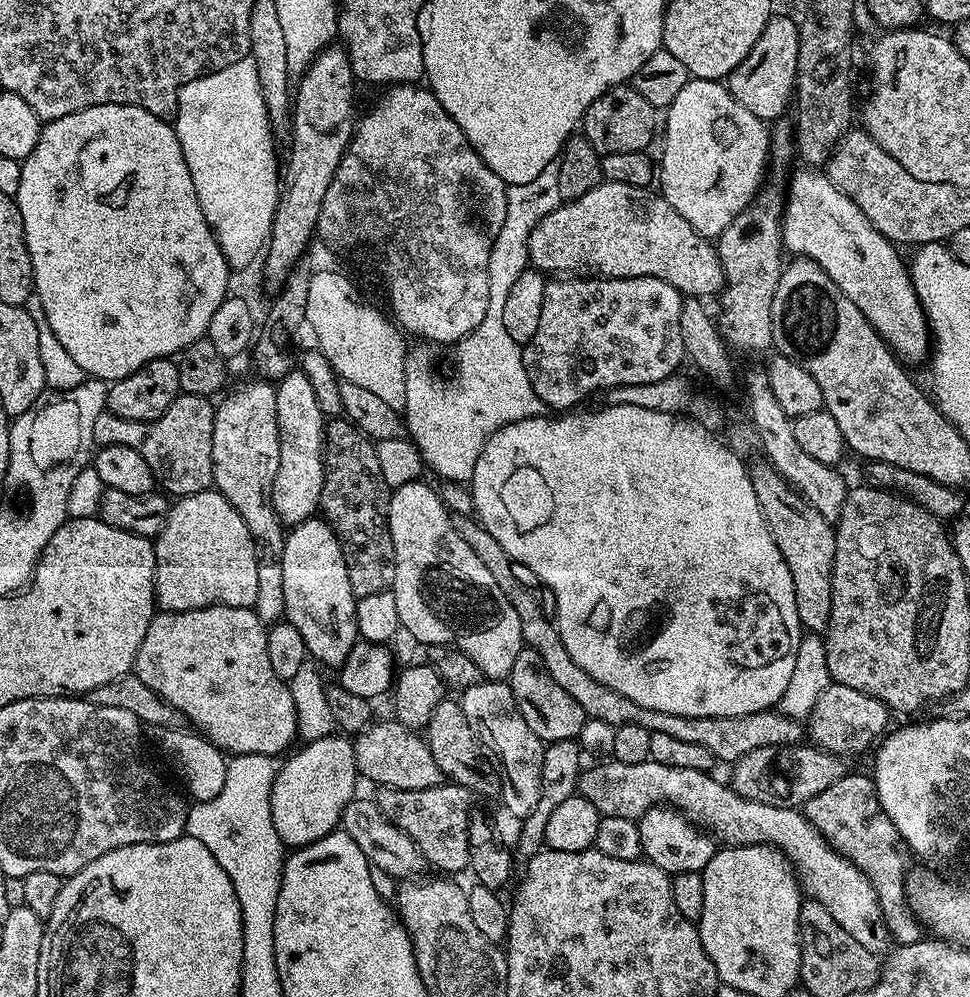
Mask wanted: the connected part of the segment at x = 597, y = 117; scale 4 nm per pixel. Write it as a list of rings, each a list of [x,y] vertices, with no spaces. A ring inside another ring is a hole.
[[[625,82],[606,90],[586,110],[582,121],[582,134],[594,146],[601,156],[610,154],[626,154],[627,152],[643,152],[654,135],[658,124],[658,110],[632,88],[631,83]]]

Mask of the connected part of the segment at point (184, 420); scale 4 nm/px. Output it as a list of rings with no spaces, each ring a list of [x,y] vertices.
[[[181,394],[168,407],[166,414],[150,422],[118,418],[113,412],[105,410],[95,419],[93,445],[109,448],[121,444],[130,446],[130,450],[138,450],[138,454],[146,458],[146,466],[150,466],[156,475],[157,485],[173,497],[209,491],[213,487],[212,435],[216,421],[216,408],[212,403],[207,396]]]

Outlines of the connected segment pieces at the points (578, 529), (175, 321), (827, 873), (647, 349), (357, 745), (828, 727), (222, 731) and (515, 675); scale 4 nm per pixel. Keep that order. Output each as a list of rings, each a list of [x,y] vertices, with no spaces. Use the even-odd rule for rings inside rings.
[[[608,404],[601,412],[573,411],[571,414],[545,414],[519,420],[513,424],[507,424],[505,428],[499,428],[484,444],[482,454],[474,466],[474,472],[470,481],[472,494],[472,506],[475,519],[480,525],[498,541],[498,546],[506,550],[506,554],[517,565],[525,564],[546,587],[552,591],[552,600],[556,603],[556,616],[554,612],[554,623],[570,658],[586,670],[590,678],[594,678],[600,684],[604,684],[610,690],[638,702],[638,706],[646,706],[650,710],[666,710],[666,714],[682,714],[690,718],[706,718],[707,716],[745,716],[755,712],[766,712],[775,709],[783,696],[783,691],[790,681],[791,671],[794,669],[795,655],[802,637],[802,625],[798,618],[798,606],[794,602],[794,578],[790,578],[790,566],[786,566],[786,558],[778,550],[774,542],[772,532],[768,528],[766,518],[758,506],[758,498],[754,494],[754,486],[749,469],[744,468],[745,461],[737,456],[727,443],[719,435],[713,434],[695,418],[675,412],[659,412],[658,410],[644,410],[642,406],[618,406]]]
[[[99,104],[79,108],[77,112],[47,121],[40,129],[37,145],[28,157],[20,160],[18,192],[14,199],[32,263],[34,296],[40,299],[40,308],[44,311],[43,323],[50,326],[54,338],[62,342],[70,358],[82,366],[85,377],[105,382],[121,380],[139,368],[144,368],[152,360],[175,357],[207,333],[210,318],[214,318],[214,310],[218,310],[218,306],[222,306],[229,295],[230,269],[220,243],[206,222],[206,214],[202,214],[202,206],[198,206],[198,194],[194,194],[194,182],[190,178],[176,129],[165,117],[150,114],[150,110],[142,106]]]
[[[609,759],[607,763],[585,767],[580,773],[578,785],[579,795],[594,802],[601,816],[639,821],[651,808],[671,806],[685,820],[692,821],[721,845],[741,848],[751,844],[771,844],[792,865],[803,895],[824,904],[834,922],[838,922],[850,938],[862,942],[862,946],[878,958],[889,951],[888,921],[884,918],[880,899],[868,876],[852,860],[829,846],[823,834],[804,817],[803,811],[766,806],[766,802],[750,802],[725,781],[723,784],[707,772],[662,766],[652,759],[637,764]]]
[[[633,276],[623,283],[628,288],[628,300],[616,300],[616,304],[624,304],[624,312],[632,312],[632,376],[628,380],[636,380],[640,384],[658,382],[667,376],[677,375],[680,363],[685,363],[686,353],[682,342],[682,293],[670,282],[662,282],[653,276]]]
[[[388,718],[385,724],[373,722],[355,737],[352,749],[356,755],[356,771],[361,777],[373,780],[373,785],[402,790],[426,790],[441,783],[442,774],[434,754],[430,754],[427,739],[413,729]]]
[[[832,682],[814,702],[813,710],[806,719],[806,732],[809,737],[812,735],[810,740],[815,747],[841,758],[849,758],[868,747],[871,749],[885,735],[889,727],[888,716],[890,709],[878,698],[862,690]]]
[[[210,606],[198,610],[186,610],[185,612],[161,611],[153,615],[150,626],[146,630],[146,638],[142,638],[142,646],[136,655],[134,675],[142,678],[142,682],[154,691],[171,708],[175,708],[181,717],[189,720],[191,727],[205,740],[211,742],[215,748],[219,748],[225,754],[232,756],[245,756],[246,754],[262,754],[263,756],[279,757],[280,752],[287,753],[293,747],[292,739],[298,736],[298,725],[296,723],[296,711],[294,710],[294,698],[290,694],[287,683],[274,674],[270,667],[270,654],[266,654],[266,638],[268,628],[258,618],[258,614],[252,608],[231,608],[230,606]]]
[[[525,646],[520,649],[506,683],[512,687],[518,710],[522,718],[526,718],[526,726],[530,726],[540,740],[551,742],[576,740],[579,737],[586,719],[582,706],[578,706],[578,702],[574,702],[574,698],[570,698],[570,694],[566,694],[566,690],[562,690],[554,678],[550,678],[550,670],[546,670],[542,658],[538,658],[533,648]]]

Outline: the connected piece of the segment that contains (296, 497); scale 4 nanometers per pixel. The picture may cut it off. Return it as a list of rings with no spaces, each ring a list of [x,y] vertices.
[[[299,370],[287,372],[275,385],[278,414],[278,474],[274,474],[272,505],[284,526],[295,526],[313,519],[320,506],[324,485],[324,430],[326,417],[314,398],[310,378]]]

